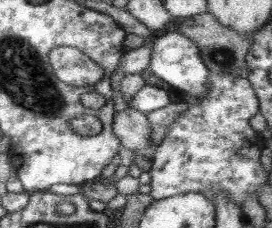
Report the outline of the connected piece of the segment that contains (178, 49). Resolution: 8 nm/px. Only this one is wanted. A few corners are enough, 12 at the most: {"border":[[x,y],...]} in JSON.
{"border":[[168,30],[153,42],[148,69],[191,96],[209,89],[197,46]]}

